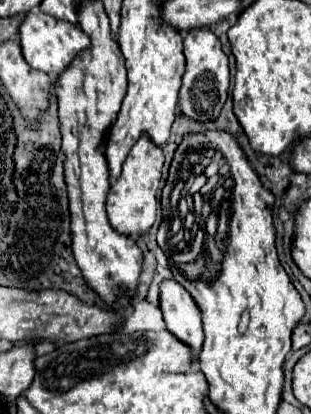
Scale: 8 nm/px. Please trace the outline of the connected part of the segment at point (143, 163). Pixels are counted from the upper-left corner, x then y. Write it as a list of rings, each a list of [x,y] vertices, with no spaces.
[[[140,138],[132,150],[128,152],[122,174],[118,180],[110,184],[108,192],[108,202],[106,202],[106,212],[108,212],[108,222],[114,230],[118,230],[124,236],[142,236],[146,234],[154,220],[156,220],[156,190],[162,178],[162,166],[164,166],[164,154],[158,146],[150,146],[150,138]]]

